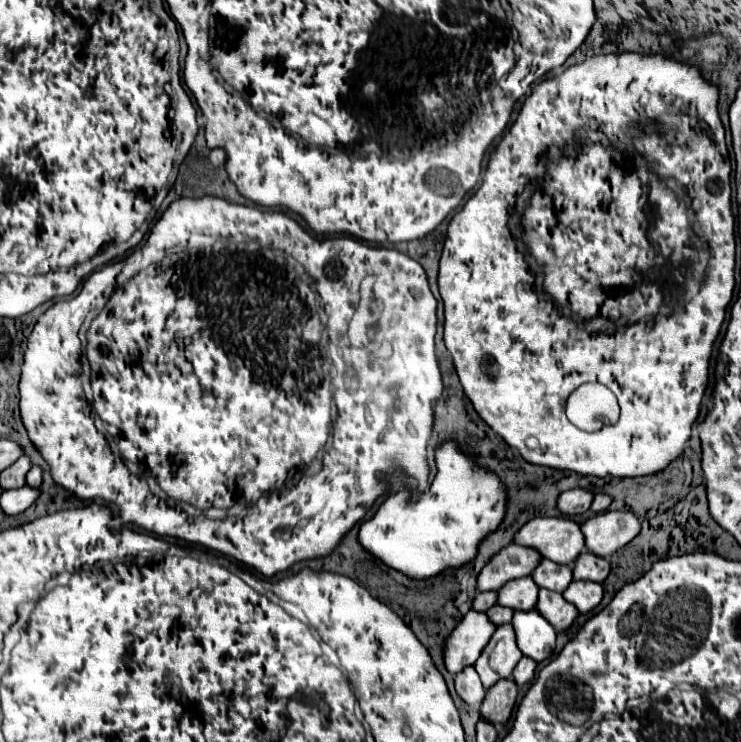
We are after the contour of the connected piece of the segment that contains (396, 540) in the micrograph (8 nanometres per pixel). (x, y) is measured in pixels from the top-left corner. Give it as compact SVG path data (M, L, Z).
M446 441L436 451L438 475L432 481L430 491L420 497L410 497L408 491L390 495L378 509L378 513L360 525L360 543L374 557L380 557L388 567L408 573L408 577L432 577L444 571L446 567L460 567L478 553L478 543L484 539L488 529L496 529L496 521L504 517L504 493L500 493L500 481L494 473L478 467L474 457L464 455L454 441Z

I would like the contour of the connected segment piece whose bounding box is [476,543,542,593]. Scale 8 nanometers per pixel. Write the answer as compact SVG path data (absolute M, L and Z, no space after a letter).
M510 543L508 547L500 549L488 561L488 565L480 571L476 589L480 593L482 591L498 591L504 583L530 575L536 569L540 559L542 557L534 549Z

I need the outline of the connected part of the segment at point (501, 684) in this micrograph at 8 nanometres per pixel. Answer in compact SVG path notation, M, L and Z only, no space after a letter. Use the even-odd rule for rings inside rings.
M504 679L504 681L498 681L496 685L492 685L492 689L486 691L486 697L480 707L482 719L492 725L506 723L512 715L516 695L518 695L518 687L510 679Z

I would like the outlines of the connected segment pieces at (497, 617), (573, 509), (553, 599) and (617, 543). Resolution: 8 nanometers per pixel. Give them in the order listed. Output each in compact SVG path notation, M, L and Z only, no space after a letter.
M494 605L492 609L486 611L486 615L488 615L488 619L490 619L496 627L500 627L500 625L510 623L514 613L512 613L512 609L504 609L504 607L500 607L500 605Z
M570 489L570 491L564 491L560 493L558 501L556 501L556 509L562 513L562 515L580 515L584 511L588 511L590 503L592 503L592 493L590 491L584 491L584 489Z
M540 589L540 593L538 593L536 611L538 611L556 631L568 629L568 627L572 625L572 621L578 617L578 611L574 609L574 605L566 603L560 593L544 591L544 589Z
M606 511L584 521L580 529L588 551L608 557L640 533L640 521L630 511Z

